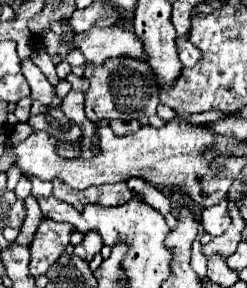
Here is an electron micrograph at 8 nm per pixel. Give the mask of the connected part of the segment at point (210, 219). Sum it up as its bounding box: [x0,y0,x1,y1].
[201,198,231,236]

